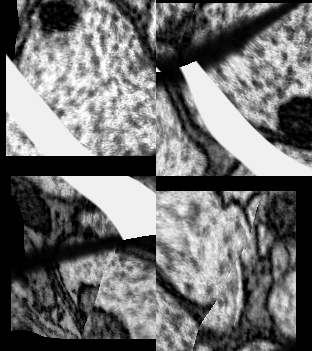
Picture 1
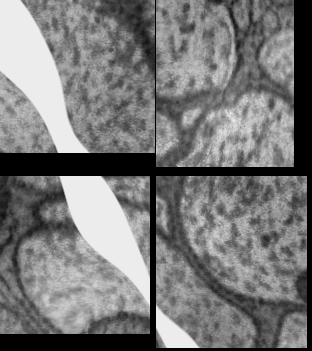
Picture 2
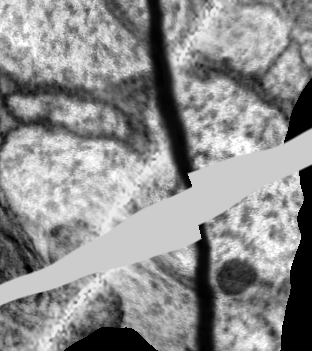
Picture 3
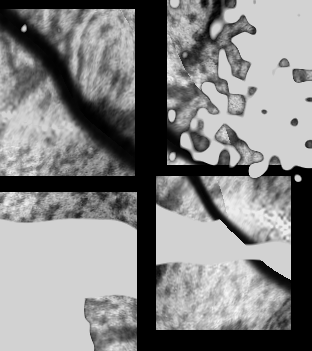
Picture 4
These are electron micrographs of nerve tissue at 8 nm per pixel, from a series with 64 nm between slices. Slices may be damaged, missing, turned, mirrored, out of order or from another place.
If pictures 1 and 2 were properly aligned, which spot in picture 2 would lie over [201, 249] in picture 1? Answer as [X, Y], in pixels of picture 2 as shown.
[185, 46]

